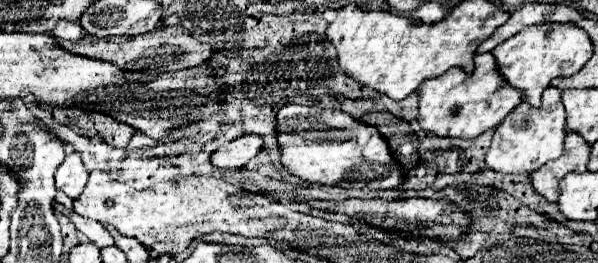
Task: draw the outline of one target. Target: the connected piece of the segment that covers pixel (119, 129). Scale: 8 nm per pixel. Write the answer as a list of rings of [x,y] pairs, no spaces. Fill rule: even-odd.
[[[54,107],[52,115],[58,123],[70,125],[80,135],[88,135],[88,137],[100,135],[112,147],[126,147],[132,135],[136,133],[136,129],[128,127],[122,121],[116,121],[106,113],[84,111],[78,107]]]

